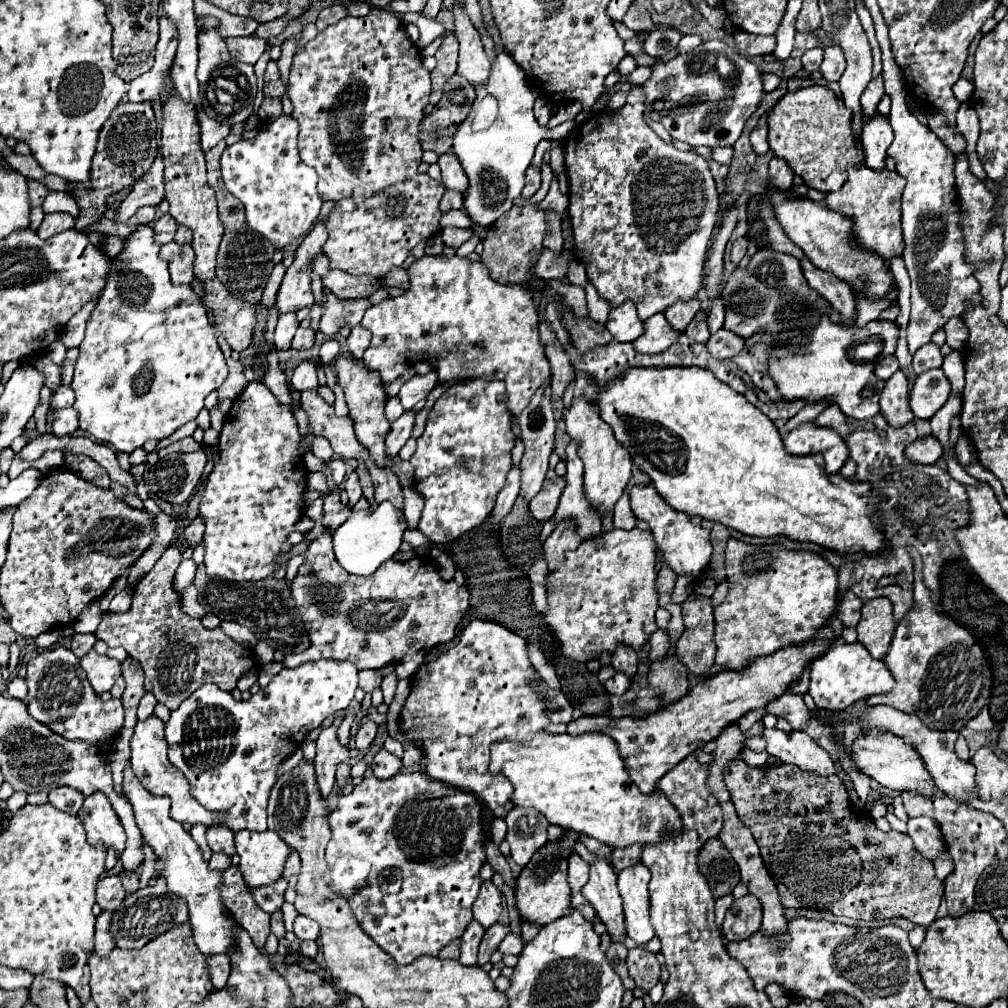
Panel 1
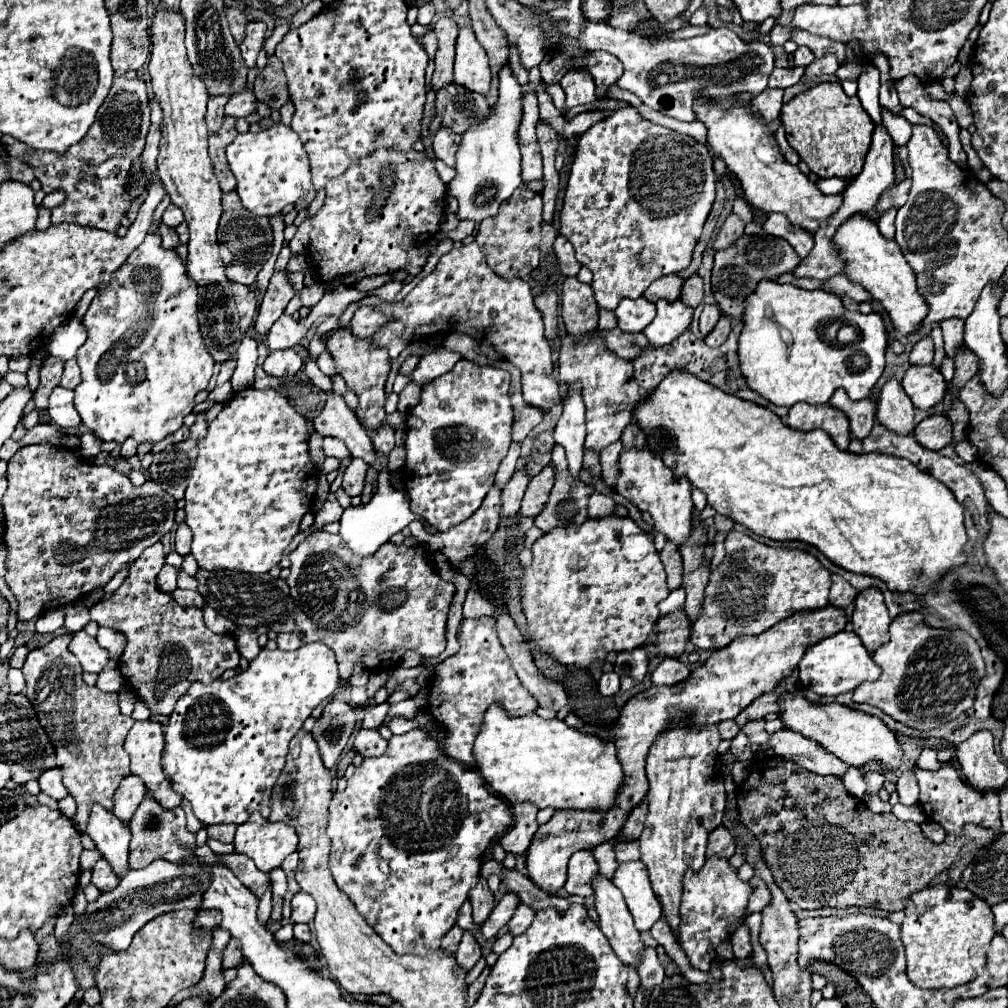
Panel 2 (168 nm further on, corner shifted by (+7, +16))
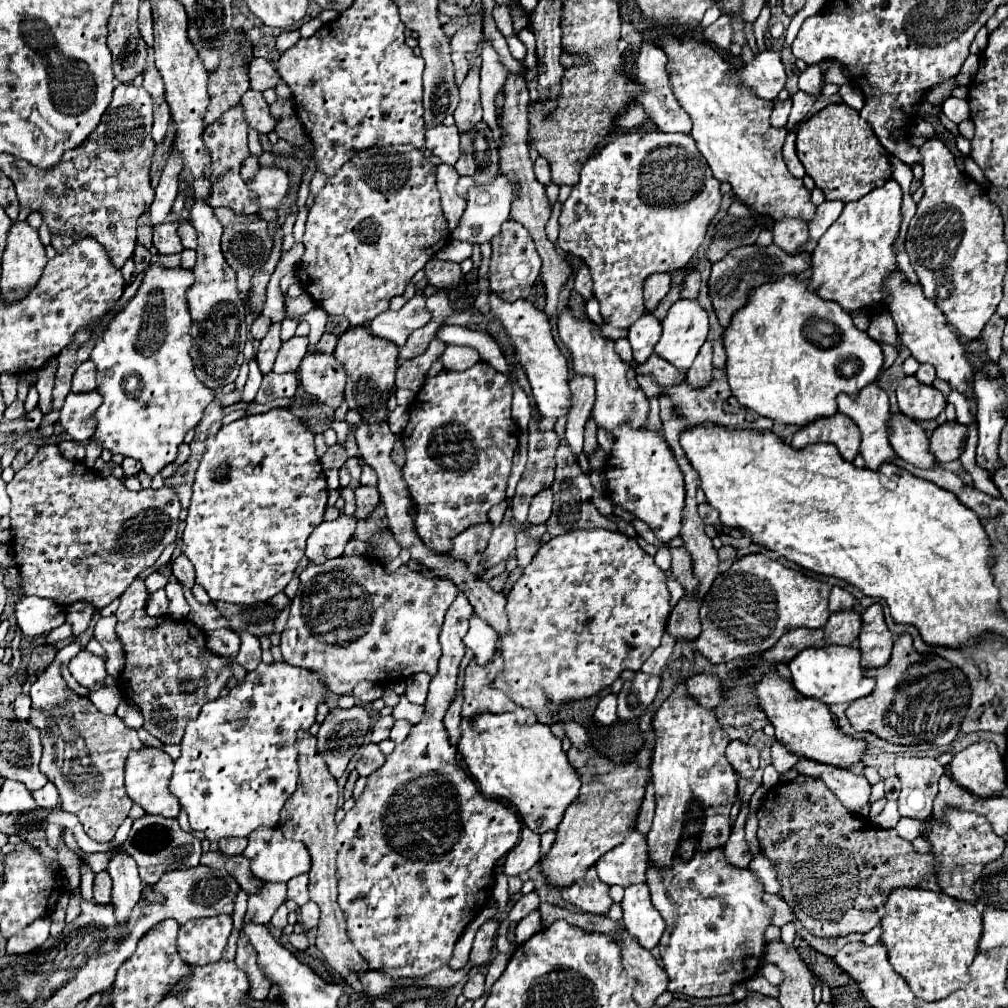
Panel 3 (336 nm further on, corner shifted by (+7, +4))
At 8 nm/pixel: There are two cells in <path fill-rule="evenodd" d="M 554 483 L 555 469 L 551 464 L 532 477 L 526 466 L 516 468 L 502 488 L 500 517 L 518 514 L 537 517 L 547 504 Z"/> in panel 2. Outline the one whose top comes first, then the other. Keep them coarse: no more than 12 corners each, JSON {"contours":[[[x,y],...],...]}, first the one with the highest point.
{"contours":[[[551,464],[532,476],[519,514],[537,517],[554,483]],[[526,466],[502,488],[501,518],[520,513],[530,481]]]}

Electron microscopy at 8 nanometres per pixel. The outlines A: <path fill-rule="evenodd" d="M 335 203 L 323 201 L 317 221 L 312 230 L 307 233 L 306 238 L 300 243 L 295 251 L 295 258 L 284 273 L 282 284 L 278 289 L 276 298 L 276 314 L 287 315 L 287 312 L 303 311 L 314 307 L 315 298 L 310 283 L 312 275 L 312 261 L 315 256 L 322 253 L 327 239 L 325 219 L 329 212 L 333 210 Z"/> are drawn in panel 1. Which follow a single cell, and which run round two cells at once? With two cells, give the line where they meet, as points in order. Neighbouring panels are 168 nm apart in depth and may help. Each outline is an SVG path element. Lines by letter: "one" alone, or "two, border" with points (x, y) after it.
A: one

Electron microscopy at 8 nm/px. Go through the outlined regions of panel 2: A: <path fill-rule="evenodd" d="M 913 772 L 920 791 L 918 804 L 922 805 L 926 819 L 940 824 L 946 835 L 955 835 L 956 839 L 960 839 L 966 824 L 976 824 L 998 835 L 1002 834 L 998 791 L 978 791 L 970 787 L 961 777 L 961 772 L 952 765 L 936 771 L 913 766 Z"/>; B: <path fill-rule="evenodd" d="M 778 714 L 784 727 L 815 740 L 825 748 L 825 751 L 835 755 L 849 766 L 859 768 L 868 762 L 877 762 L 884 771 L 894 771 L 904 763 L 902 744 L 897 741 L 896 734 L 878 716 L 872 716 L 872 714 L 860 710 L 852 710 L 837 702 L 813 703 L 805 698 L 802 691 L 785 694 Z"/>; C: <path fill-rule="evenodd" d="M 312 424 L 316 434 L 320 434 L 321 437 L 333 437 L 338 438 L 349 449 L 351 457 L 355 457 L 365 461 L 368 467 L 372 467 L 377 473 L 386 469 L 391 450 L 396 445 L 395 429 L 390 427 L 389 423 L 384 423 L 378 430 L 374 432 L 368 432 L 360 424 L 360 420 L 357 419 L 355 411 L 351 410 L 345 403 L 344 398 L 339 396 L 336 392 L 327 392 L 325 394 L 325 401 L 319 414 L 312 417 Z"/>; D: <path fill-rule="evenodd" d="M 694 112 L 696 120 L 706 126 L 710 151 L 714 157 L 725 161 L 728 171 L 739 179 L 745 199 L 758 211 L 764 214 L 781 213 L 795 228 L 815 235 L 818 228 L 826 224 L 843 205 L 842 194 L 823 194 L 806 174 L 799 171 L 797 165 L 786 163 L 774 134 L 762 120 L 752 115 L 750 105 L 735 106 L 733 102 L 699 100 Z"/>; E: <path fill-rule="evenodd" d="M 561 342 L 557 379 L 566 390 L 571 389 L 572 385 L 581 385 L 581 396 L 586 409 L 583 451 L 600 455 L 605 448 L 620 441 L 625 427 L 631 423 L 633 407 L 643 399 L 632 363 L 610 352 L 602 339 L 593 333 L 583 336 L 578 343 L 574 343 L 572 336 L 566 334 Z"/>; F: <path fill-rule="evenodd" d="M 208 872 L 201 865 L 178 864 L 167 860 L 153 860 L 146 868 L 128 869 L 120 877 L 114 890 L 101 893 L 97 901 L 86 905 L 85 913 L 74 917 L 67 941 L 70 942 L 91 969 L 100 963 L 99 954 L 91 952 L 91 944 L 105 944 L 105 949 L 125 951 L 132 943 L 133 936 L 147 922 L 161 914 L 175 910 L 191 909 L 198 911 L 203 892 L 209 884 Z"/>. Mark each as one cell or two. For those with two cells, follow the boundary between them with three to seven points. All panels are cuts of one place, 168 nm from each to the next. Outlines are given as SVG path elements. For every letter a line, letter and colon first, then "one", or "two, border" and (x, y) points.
A: one
B: one
C: two, border (371, 432), (372, 445), (379, 452), (387, 455)
D: one
E: one
F: one

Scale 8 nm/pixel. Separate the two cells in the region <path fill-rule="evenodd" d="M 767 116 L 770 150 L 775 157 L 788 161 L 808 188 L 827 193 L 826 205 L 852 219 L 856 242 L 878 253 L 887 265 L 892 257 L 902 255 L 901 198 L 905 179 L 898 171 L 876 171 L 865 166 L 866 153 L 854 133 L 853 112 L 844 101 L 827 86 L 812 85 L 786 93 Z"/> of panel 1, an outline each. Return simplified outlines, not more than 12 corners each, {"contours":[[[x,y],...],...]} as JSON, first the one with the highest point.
{"contours":[[[827,86],[786,93],[770,150],[835,192],[866,164],[853,112]],[[862,165],[825,201],[889,265],[905,247],[898,171]]]}

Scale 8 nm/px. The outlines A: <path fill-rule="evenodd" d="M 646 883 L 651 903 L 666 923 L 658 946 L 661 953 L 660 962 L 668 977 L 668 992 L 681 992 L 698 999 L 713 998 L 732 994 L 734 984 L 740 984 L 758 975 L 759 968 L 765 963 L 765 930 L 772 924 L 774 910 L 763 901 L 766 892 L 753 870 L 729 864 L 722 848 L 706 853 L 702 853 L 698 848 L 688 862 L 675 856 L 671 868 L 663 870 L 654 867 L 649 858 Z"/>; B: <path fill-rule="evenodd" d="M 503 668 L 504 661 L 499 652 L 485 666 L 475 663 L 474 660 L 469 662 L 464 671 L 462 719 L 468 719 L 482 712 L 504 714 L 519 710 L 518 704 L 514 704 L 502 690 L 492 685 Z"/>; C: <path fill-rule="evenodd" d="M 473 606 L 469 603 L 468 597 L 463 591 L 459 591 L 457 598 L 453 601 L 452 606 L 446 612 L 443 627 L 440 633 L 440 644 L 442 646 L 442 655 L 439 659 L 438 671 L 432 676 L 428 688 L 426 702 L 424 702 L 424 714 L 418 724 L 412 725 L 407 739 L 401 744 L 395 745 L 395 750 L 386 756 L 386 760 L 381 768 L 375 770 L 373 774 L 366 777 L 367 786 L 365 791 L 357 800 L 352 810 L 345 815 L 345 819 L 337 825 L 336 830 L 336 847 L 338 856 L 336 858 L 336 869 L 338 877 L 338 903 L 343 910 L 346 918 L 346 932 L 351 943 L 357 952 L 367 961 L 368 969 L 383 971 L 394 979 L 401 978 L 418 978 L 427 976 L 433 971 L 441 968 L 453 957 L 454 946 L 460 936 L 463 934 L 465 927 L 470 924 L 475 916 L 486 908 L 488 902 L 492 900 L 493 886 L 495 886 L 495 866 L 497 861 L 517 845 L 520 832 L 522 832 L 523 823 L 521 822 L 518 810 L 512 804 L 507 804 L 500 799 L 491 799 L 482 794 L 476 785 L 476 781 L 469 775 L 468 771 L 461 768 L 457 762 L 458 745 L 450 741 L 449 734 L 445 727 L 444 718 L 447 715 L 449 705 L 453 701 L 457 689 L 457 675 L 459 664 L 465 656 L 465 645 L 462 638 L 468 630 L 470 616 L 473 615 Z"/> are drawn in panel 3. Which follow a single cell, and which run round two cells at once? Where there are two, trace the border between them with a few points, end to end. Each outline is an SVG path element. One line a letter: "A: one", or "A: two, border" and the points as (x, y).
A: one
B: one
C: one

